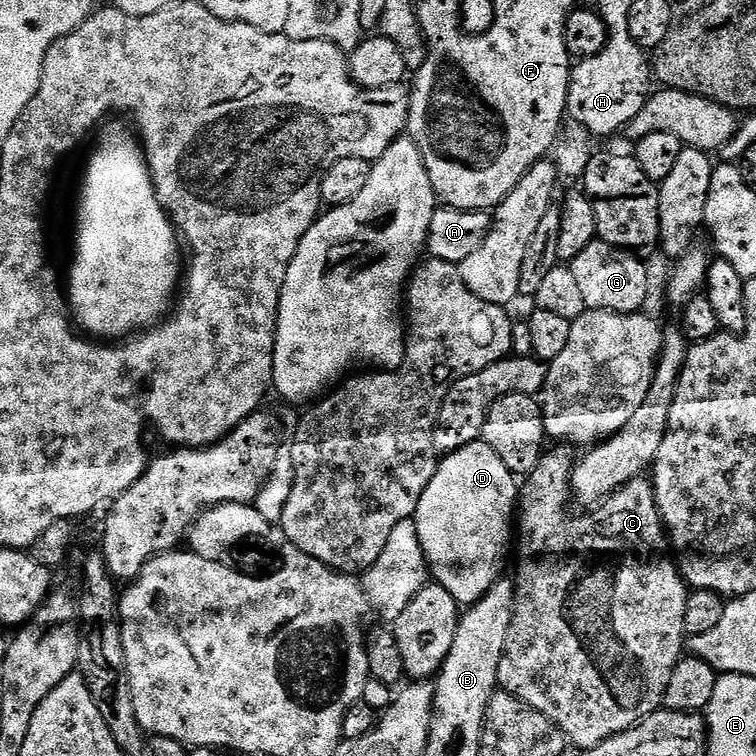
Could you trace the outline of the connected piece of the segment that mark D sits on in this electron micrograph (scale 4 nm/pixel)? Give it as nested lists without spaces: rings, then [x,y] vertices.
[[[483,442],[466,446],[443,457],[436,465],[436,473],[426,486],[418,502],[415,514],[418,538],[428,559],[430,576],[450,594],[454,594],[457,604],[471,606],[480,601],[490,590],[490,586],[501,579],[500,567],[508,552],[508,543],[514,540],[514,517],[518,512],[518,480],[513,472],[506,470],[502,458],[490,450]]]

